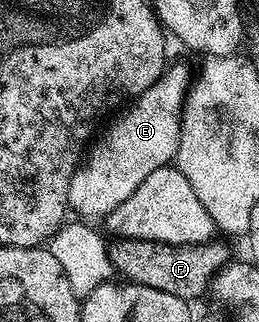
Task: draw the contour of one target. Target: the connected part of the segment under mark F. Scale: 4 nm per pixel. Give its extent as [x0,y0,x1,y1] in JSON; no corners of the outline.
[108,237,232,303]

